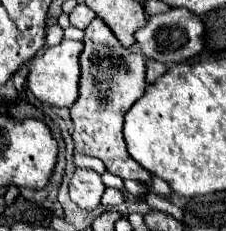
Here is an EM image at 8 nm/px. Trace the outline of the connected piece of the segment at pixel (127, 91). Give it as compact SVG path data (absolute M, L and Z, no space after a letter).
M95 17L83 29L83 33L85 33L83 53L79 55L79 67L81 67L79 99L69 109L69 115L73 121L75 151L101 159L107 171L121 179L147 183L151 181L151 173L131 159L123 139L125 113L147 89L145 57L141 55L137 45L125 49L119 43L119 39L113 35L113 31L99 17Z

